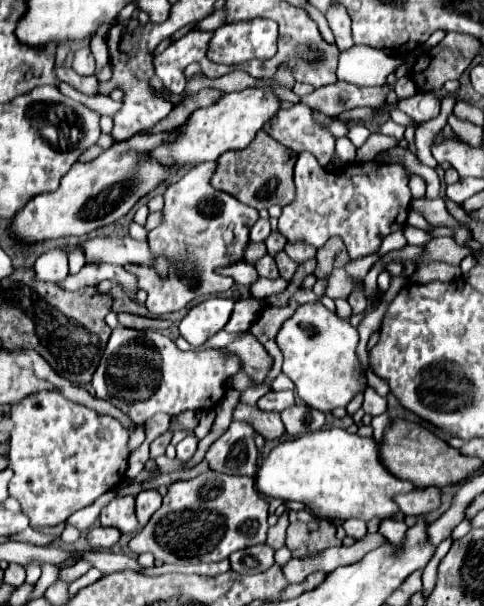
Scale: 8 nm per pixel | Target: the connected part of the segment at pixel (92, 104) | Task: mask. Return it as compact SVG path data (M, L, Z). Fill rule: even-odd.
M59 84L57 88L59 88L65 96L69 96L69 98L73 98L75 102L83 104L85 108L97 112L99 116L115 116L117 110L121 108L121 102L115 102L115 100L111 100L109 96L85 96L85 94L81 94L81 92L65 86L65 84Z

